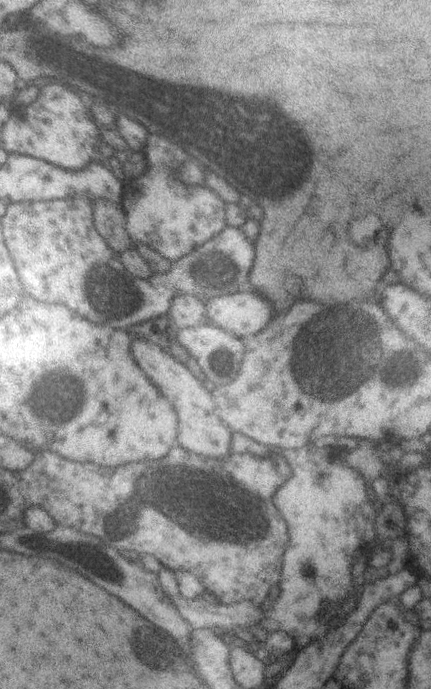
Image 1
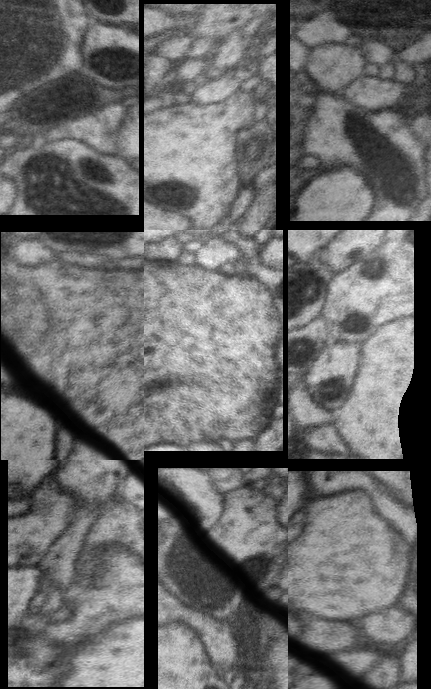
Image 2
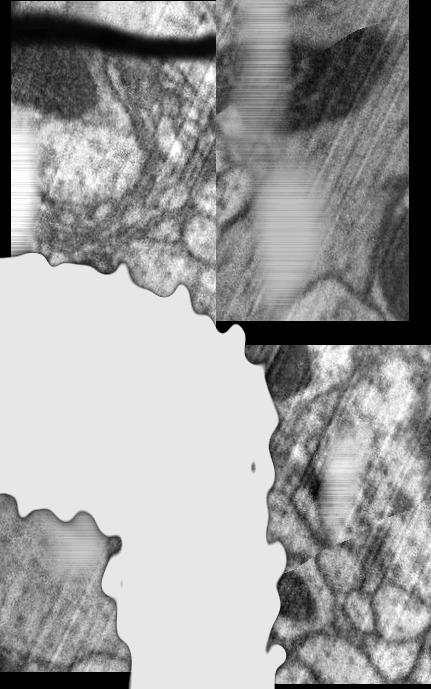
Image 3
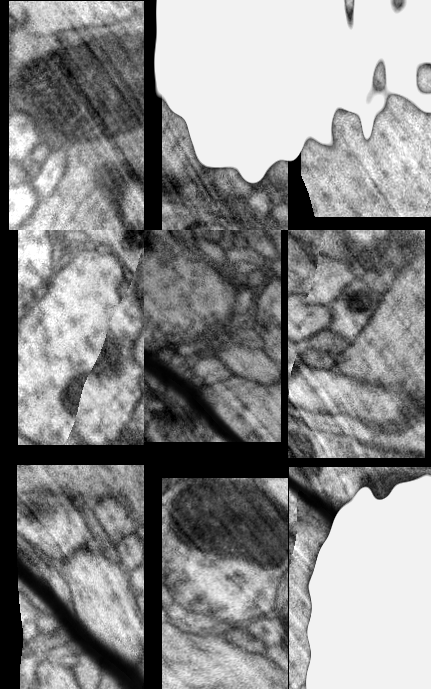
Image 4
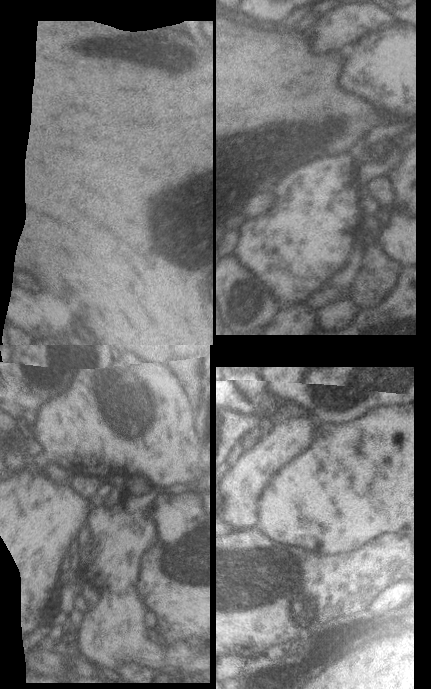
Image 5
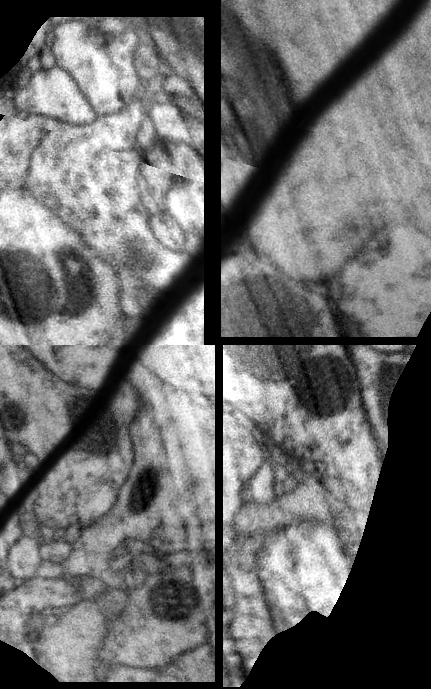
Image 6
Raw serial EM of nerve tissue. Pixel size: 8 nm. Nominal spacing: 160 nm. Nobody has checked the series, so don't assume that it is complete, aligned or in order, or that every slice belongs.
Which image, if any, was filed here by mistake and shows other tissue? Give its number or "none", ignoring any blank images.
2

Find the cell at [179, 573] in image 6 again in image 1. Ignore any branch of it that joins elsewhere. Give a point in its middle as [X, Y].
[373, 668]

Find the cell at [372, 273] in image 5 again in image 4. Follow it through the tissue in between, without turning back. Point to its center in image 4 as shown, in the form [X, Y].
[114, 517]

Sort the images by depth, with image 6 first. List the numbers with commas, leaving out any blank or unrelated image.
6, 1, 5, 3, 4

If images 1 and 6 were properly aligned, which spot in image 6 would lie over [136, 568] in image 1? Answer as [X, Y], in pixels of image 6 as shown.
[20, 463]

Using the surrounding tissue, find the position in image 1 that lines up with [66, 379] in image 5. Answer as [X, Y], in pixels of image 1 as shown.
[400, 347]

